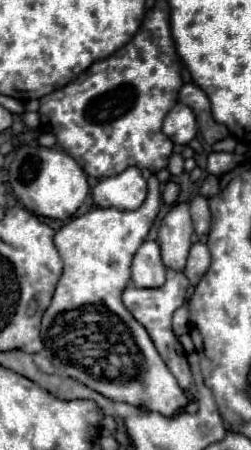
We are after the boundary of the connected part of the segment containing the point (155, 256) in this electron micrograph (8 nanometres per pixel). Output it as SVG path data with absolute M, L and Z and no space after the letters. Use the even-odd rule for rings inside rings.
M145 241L131 263L131 283L135 287L161 287L165 283L165 267L157 241Z

